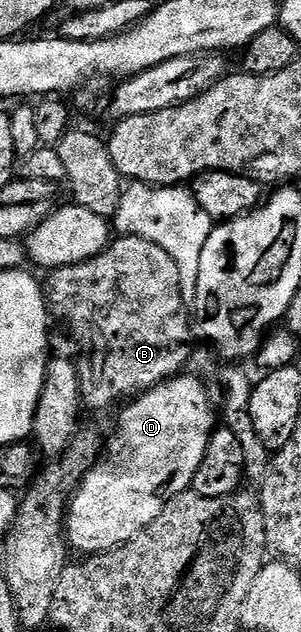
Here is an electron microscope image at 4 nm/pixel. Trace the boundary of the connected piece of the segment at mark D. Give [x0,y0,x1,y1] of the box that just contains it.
[67,374,215,554]

